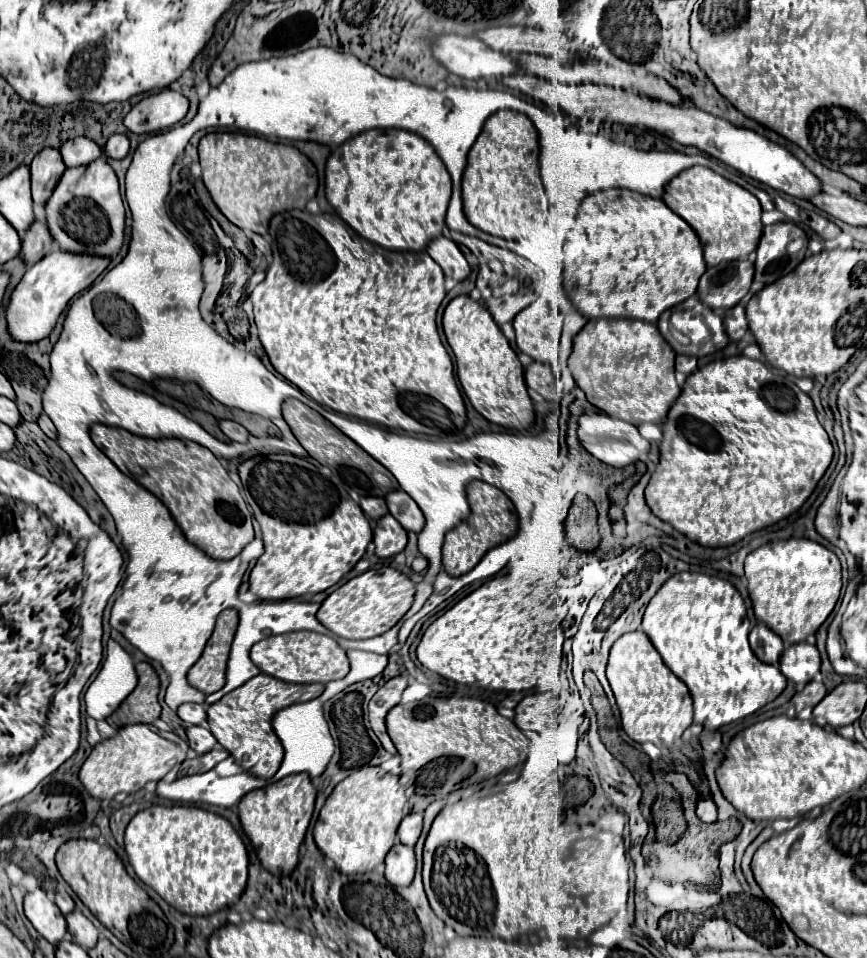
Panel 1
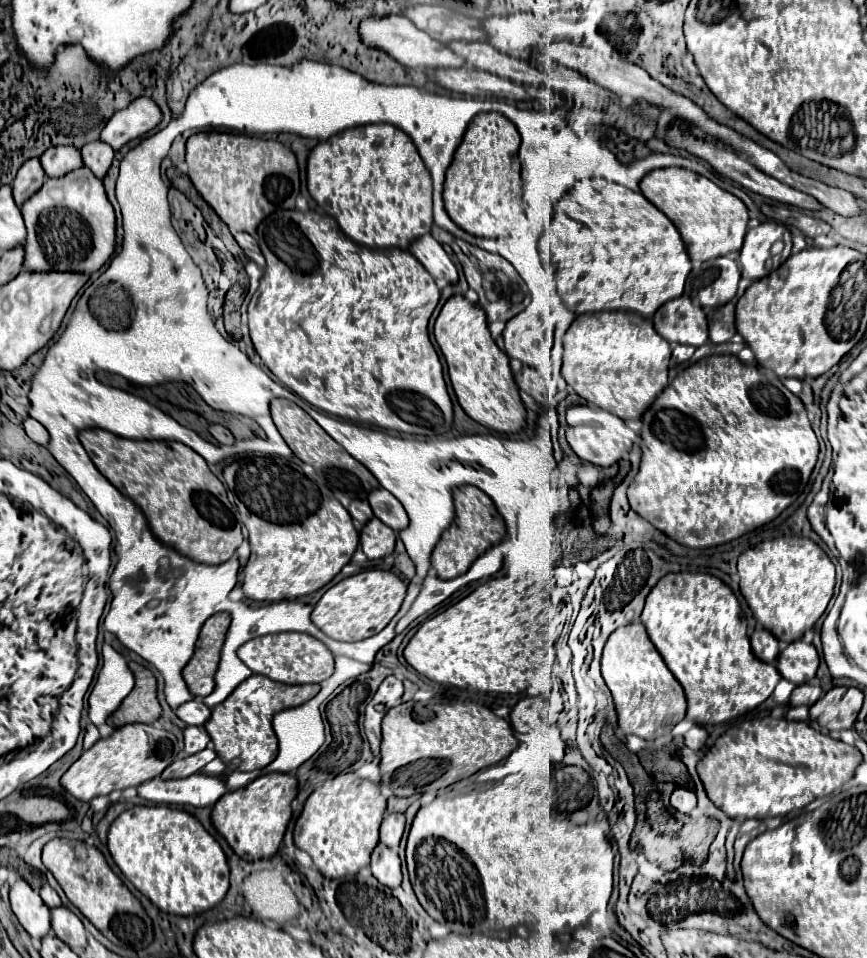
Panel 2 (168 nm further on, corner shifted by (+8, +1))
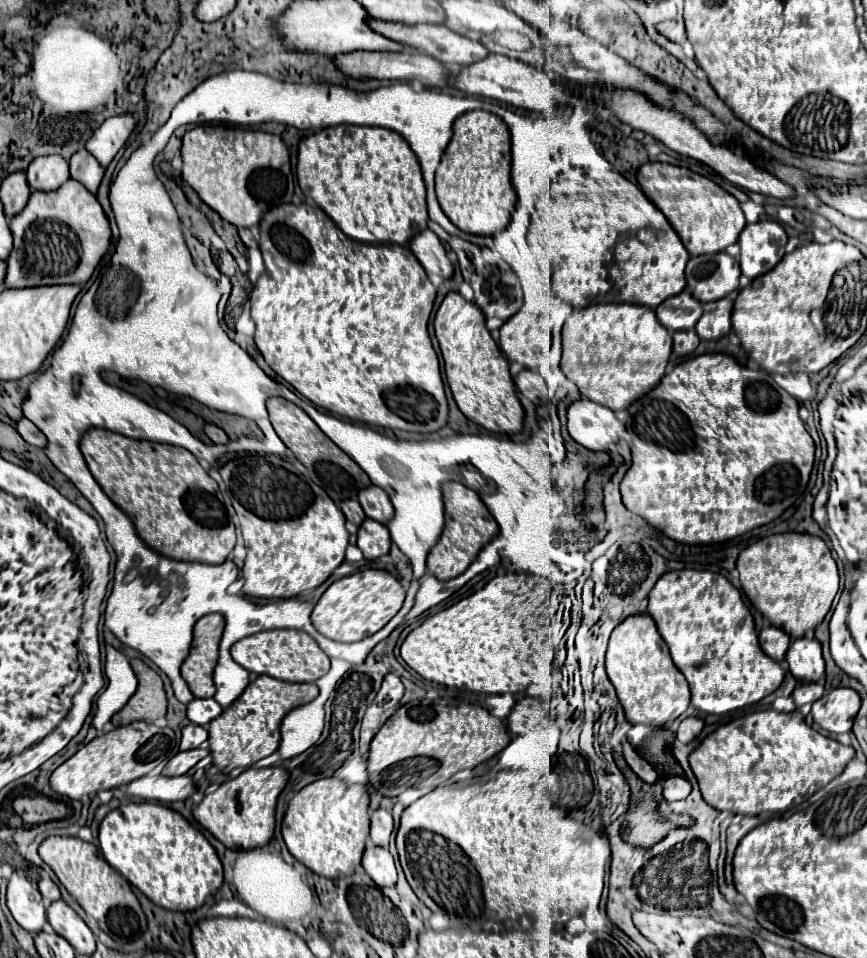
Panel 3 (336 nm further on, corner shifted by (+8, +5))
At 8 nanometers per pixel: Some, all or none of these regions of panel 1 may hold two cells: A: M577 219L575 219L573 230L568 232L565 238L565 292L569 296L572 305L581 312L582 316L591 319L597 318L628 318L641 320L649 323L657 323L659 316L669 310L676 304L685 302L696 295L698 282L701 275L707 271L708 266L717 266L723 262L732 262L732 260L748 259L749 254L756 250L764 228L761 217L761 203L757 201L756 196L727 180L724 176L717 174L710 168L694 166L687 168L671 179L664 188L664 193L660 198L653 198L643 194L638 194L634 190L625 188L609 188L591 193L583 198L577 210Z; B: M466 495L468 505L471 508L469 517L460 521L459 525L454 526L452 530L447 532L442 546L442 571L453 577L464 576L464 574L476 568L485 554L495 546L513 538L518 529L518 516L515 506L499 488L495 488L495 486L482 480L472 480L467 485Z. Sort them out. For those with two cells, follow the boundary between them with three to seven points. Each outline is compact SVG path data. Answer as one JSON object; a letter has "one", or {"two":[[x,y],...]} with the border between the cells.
{"A":{"two":[[659,198],[694,231],[707,266]]},"B":"one"}

